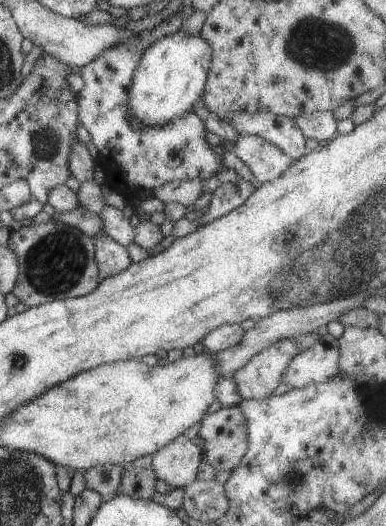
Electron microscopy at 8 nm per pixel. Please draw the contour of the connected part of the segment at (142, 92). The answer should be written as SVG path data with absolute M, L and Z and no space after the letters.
M182 30L150 44L133 73L127 101L130 121L145 126L163 126L163 123L191 112L192 106L205 91L211 51L211 45L200 34L187 34Z

